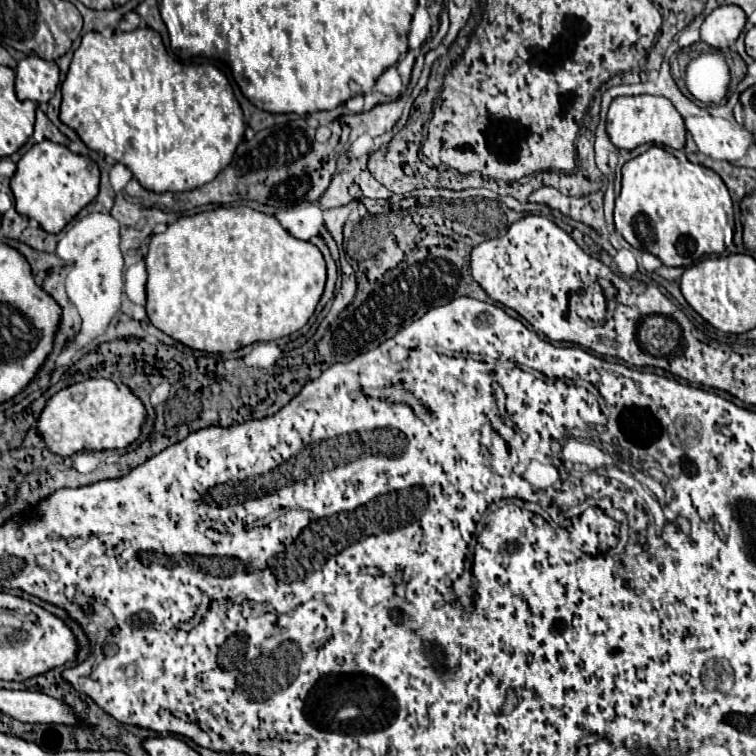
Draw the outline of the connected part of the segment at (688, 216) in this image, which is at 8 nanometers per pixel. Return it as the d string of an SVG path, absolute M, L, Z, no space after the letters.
M653 145L639 157L629 159L623 165L621 173L623 183L621 193L615 201L615 227L631 247L653 253L667 267L691 267L705 255L721 255L725 247L732 244L733 203L723 179L715 171L703 165L695 165L691 161L679 161L673 153Z

